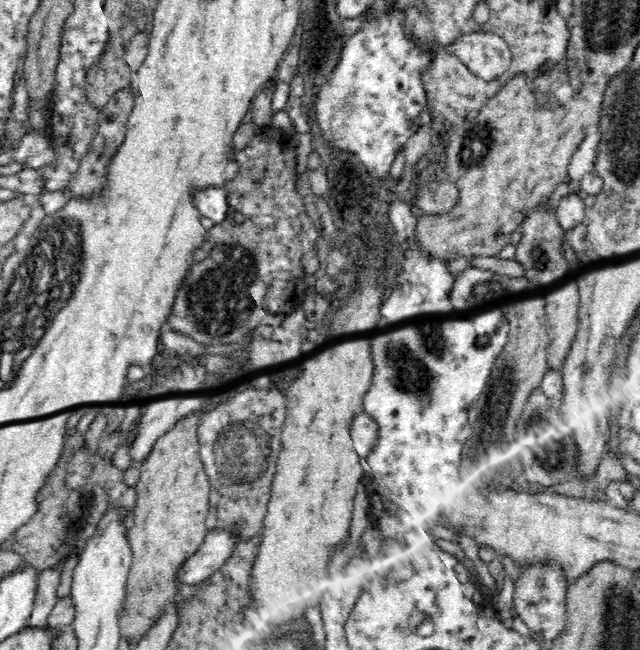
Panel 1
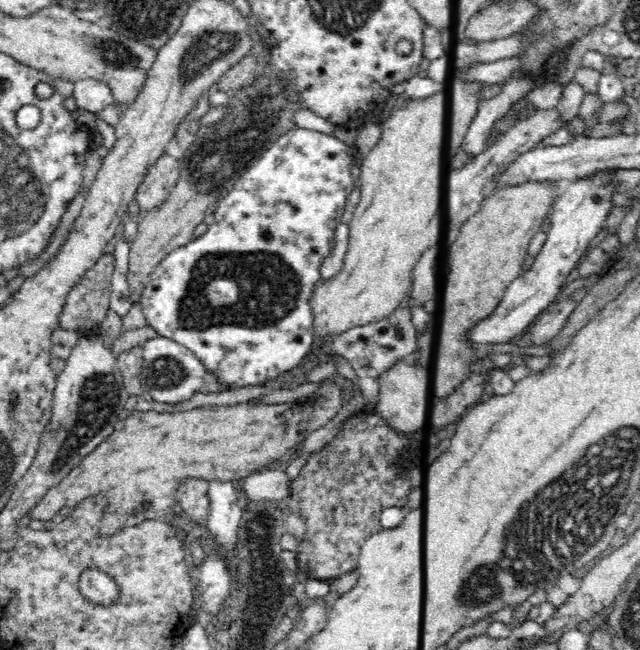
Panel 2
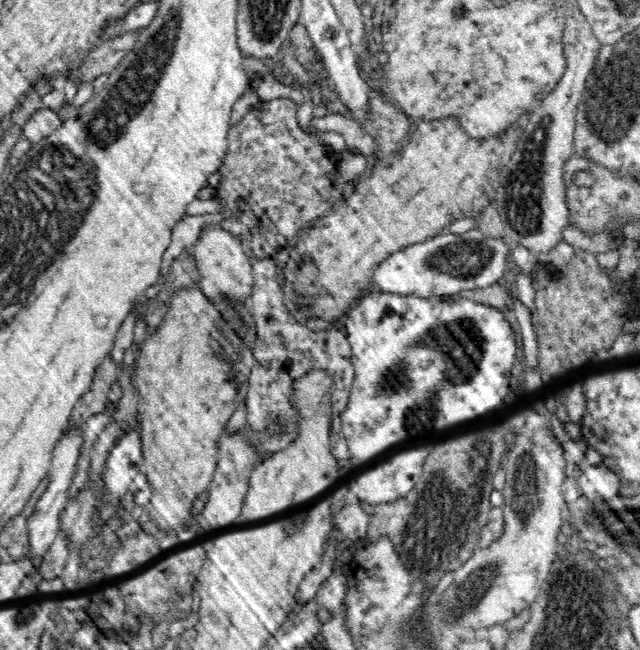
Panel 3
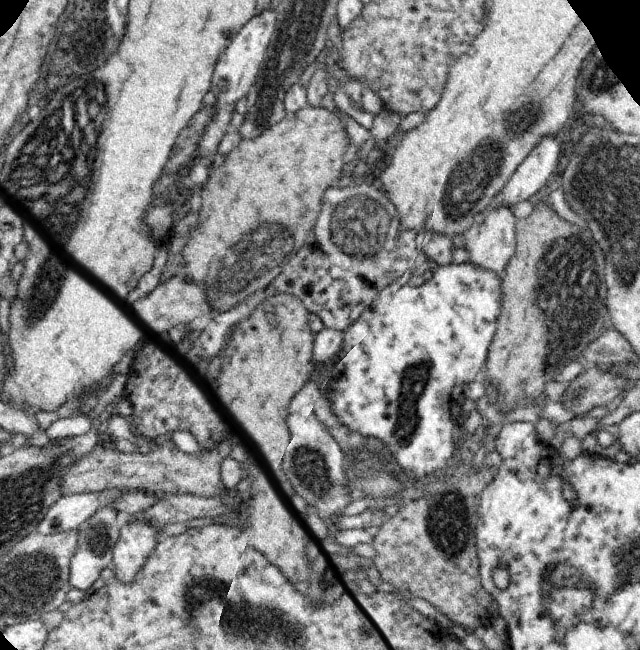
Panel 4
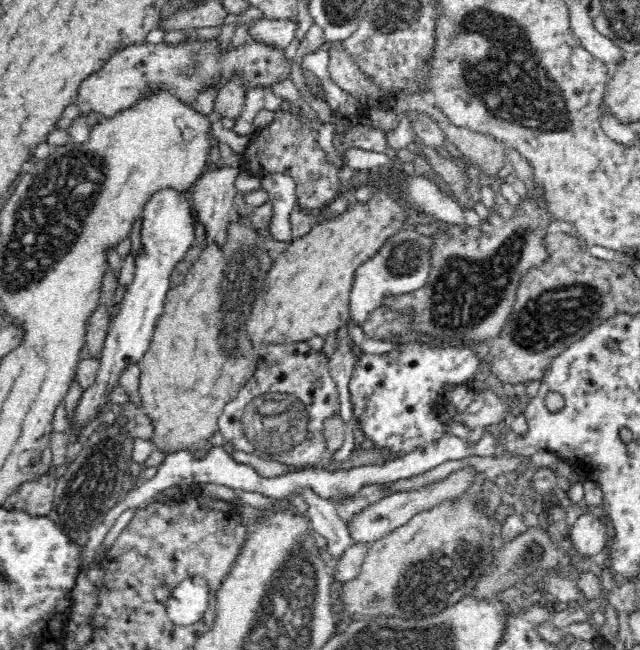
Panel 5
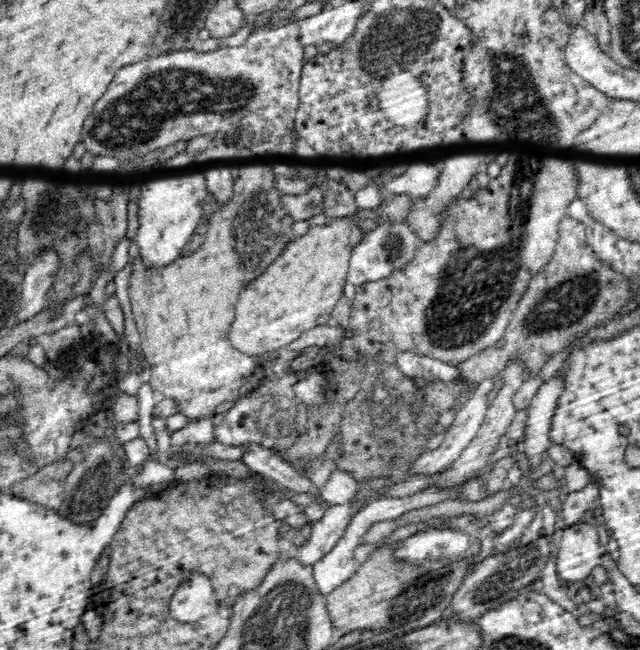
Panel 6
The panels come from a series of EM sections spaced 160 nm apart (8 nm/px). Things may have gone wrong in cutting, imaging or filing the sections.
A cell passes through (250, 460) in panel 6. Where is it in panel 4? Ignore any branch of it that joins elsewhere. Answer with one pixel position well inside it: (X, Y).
(530, 177)

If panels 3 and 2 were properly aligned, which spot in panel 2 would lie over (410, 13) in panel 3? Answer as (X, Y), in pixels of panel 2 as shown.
(150, 614)

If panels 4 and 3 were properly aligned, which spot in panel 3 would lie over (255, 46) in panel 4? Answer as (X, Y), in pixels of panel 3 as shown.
(72, 466)

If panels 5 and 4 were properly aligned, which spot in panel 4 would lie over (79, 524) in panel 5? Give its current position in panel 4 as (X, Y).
(321, 8)

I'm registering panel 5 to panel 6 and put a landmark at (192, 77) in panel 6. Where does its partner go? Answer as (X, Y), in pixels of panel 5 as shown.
(192, 64)

